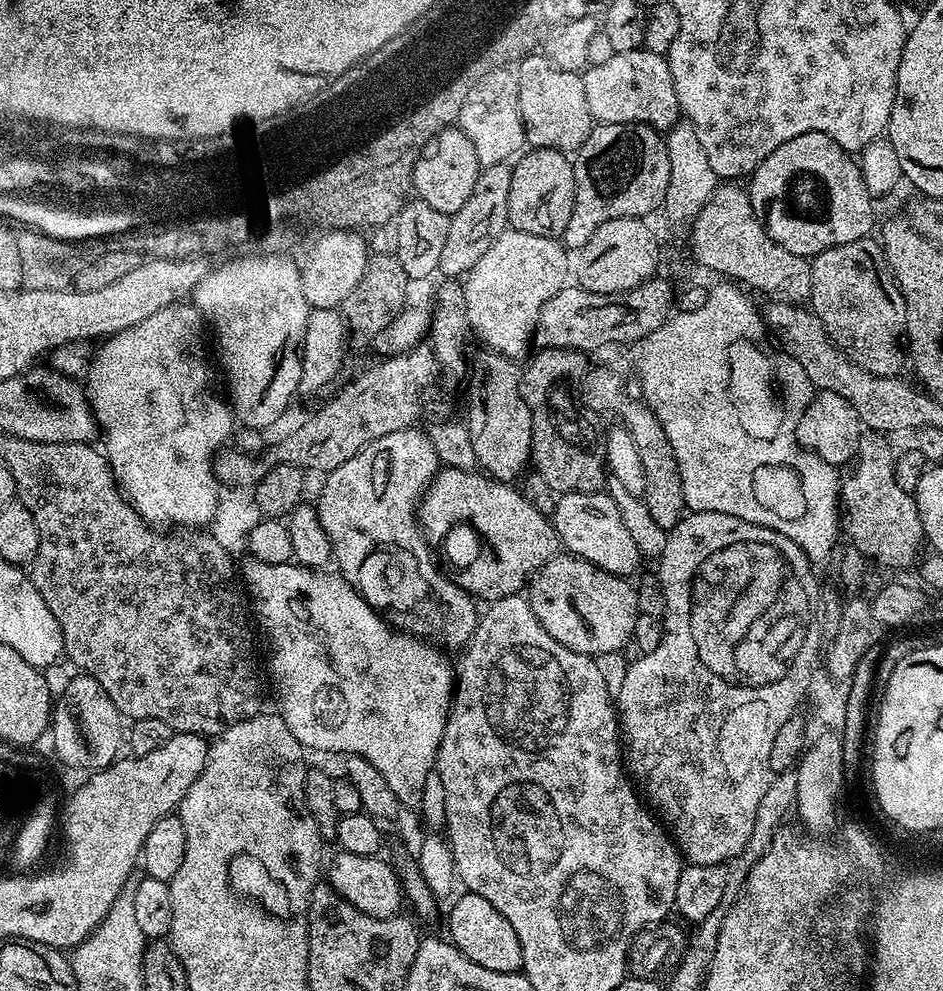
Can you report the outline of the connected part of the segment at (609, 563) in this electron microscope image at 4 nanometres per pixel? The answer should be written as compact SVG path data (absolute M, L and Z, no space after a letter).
M607 491L566 492L557 499L554 517L556 535L571 555L590 562L615 576L631 577L631 572L642 563L638 546L618 514L618 506Z

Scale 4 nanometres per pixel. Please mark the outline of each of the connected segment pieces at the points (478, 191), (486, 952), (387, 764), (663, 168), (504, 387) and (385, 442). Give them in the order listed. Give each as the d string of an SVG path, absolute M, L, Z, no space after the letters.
M507 163L483 165L478 174L478 182L474 182L474 190L470 190L470 198L466 198L466 203L462 205L462 210L450 217L450 231L446 234L446 243L442 249L440 259L439 275L444 278L463 278L468 275L468 271L490 250L493 242L509 227L508 223L508 202L510 200L510 178L512 177L511 167Z
M465 891L463 895L457 895L451 901L453 904L448 912L447 939L459 952L466 954L470 962L478 962L478 966L486 966L486 970L520 972L524 966L522 942L518 942L514 926L510 926L510 922L506 922L506 918L502 918L502 914L498 914L490 902L486 902L486 898L470 891Z
M249 559L241 568L243 585L246 587L250 604L257 607L262 613L262 622L268 627L270 633L270 646L272 647L272 669L278 677L278 707L279 715L283 716L286 726L290 726L290 734L298 738L305 749L317 748L320 752L342 752L349 756L361 756L370 765L374 766L386 778L387 785L394 790L394 794L400 800L401 805L419 805L420 795L424 792L424 778L433 775L436 767L436 755L440 749L440 743L444 737L444 731L448 725L448 711L454 703L454 664L451 664L439 647L425 642L423 639L415 640L412 636L403 636L402 633L392 633L383 615L377 609L372 608L360 597L359 592L344 579L336 574L325 574L315 568L303 568L302 565L289 562L287 564L271 564L261 560Z
M597 123L593 127L592 132L586 138L586 142L582 142L582 146L576 149L574 159L572 160L572 169L574 170L574 210L570 214L570 222L566 222L566 230L562 237L562 243L565 249L578 250L582 246L586 246L586 242L590 242L590 234L594 234L594 230L598 230L598 226L602 226L602 222L610 222L614 218L648 218L652 211L659 209L664 203L664 195L670 186L670 158L668 151L664 145L665 137L661 135L657 129L649 126L649 124L601 124Z
M480 350L470 360L470 371L466 377L466 423L477 465L493 480L519 481L525 475L532 458L532 411L520 393L521 371L517 361L509 360L497 352Z
M413 426L406 430L394 430L394 434L386 434L386 438L370 442L370 446L358 450L350 462L342 462L342 466L323 477L324 489L315 506L322 526L332 540L333 549L344 548L340 540L344 540L344 532L348 532L352 524L364 524L364 536L372 532L372 540L400 540L400 544L412 544L412 540L416 540L422 531L418 523L418 501L442 467L434 442L430 442L427 431L420 429L419 432L418 429Z

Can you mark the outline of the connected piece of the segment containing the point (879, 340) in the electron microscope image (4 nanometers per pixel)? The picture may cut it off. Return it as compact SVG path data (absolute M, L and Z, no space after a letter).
M865 238L846 242L846 246L834 246L830 250L822 250L811 257L812 294L810 311L820 319L822 326L828 331L828 337L841 348L847 356L862 370L875 376L901 375L900 367L905 367L906 352L902 347L905 339L904 323L906 322L906 306L900 293L900 287L888 269L888 260L884 249L875 239Z

